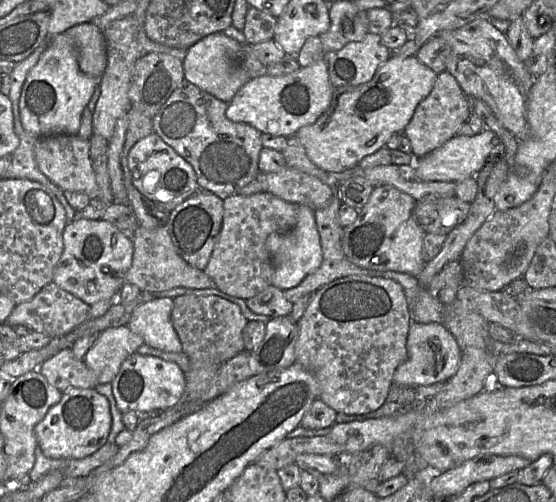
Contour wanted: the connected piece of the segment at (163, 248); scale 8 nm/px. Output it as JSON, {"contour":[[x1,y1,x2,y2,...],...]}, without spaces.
{"contour":[[166,225,154,229,137,226,133,233,133,260,125,275,125,283,136,285,141,291,162,292,174,288,215,288,213,280,204,272,188,264,177,252]]}

